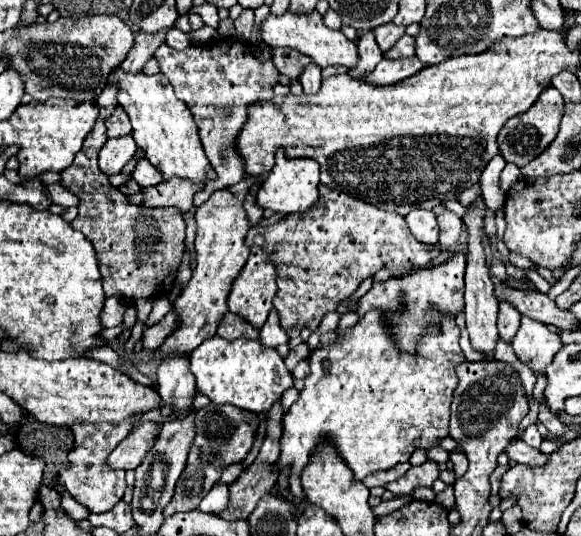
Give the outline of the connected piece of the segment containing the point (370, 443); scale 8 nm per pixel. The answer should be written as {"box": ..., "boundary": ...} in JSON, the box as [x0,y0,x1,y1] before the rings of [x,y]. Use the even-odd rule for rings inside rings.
{"box":[278,308,464,496],"boundary":[[[374,308],[368,314],[360,316],[360,320],[344,332],[336,332],[338,338],[330,346],[318,346],[310,354],[310,370],[312,374],[304,378],[304,390],[300,392],[298,400],[292,404],[288,414],[284,416],[284,434],[280,440],[280,462],[278,470],[290,466],[290,492],[294,496],[304,496],[300,486],[300,470],[308,462],[308,454],[312,454],[314,446],[322,440],[322,434],[328,432],[328,440],[338,448],[340,456],[346,460],[348,468],[354,472],[356,480],[364,480],[368,474],[378,470],[390,470],[396,464],[408,462],[412,452],[422,448],[430,450],[438,446],[442,438],[448,436],[448,422],[450,422],[450,404],[452,394],[458,386],[456,364],[464,362],[458,338],[460,328],[456,326],[454,318],[442,314],[440,328],[430,328],[416,344],[416,352],[408,354],[402,352],[392,332],[388,330],[388,322],[382,310]],[[394,360],[396,360],[396,424],[394,424]],[[346,402],[356,402],[356,408],[346,408]]]}

